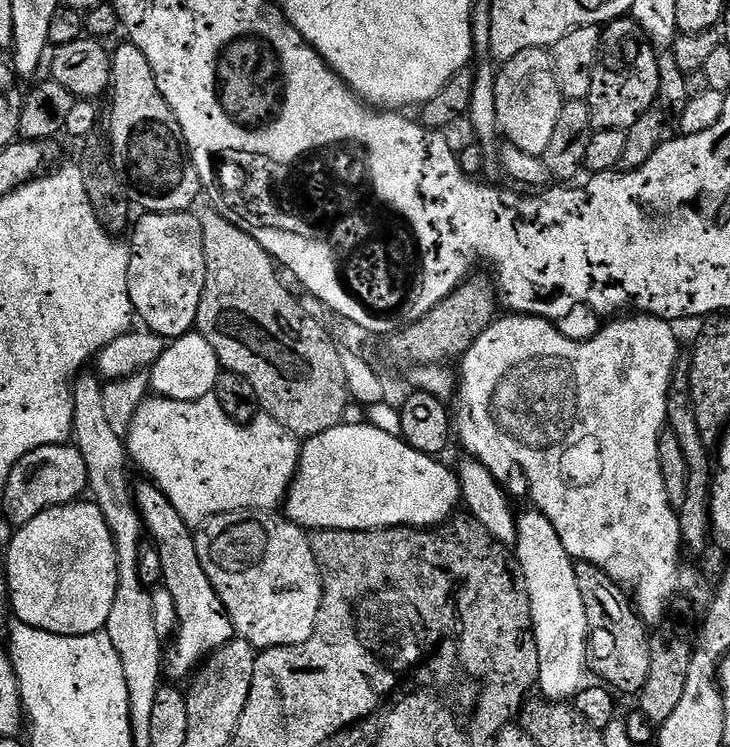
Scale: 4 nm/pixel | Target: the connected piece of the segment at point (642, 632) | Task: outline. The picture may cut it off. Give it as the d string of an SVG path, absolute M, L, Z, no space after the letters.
M577 564L578 588L582 590L582 602L586 602L586 618L588 619L588 666L591 675L596 675L597 681L603 682L609 689L620 692L639 694L646 686L646 677L650 675L650 632L643 620L634 611L633 605L620 597L621 589L606 574L596 576L590 568L581 568Z

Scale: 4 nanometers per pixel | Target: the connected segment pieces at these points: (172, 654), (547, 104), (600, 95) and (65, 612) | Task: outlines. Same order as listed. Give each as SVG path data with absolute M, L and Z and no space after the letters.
M137 483L134 488L136 508L140 511L140 518L151 543L155 544L162 558L162 587L170 594L170 598L174 598L176 607L176 634L171 637L166 652L166 676L172 682L187 681L212 653L233 640L236 628L228 616L226 606L222 606L222 598L218 598L214 586L210 586L206 570L202 570L193 529L189 528L178 510L174 510L170 498L166 498L157 484L143 483Z
M531 48L514 58L503 61L502 67L496 72L496 123L499 131L508 139L511 147L522 150L531 156L543 157L544 151L554 138L554 130L558 120L562 118L562 110L566 103L564 90L560 86L560 78L556 70L556 62L547 48Z
M621 18L607 25L599 62L602 74L595 77L590 97L592 123L597 129L630 130L645 114L653 111L660 95L659 61L657 49L652 47L635 20Z
M77 502L75 504L63 504L57 508L46 510L38 514L30 522L19 525L12 536L12 541L8 544L8 560L6 560L9 598L12 602L12 615L21 624L29 624L38 630L46 630L50 634L59 636L85 636L107 629L110 618L110 606L114 606L114 598L118 590L118 558L116 557L116 547L114 538L110 534L110 526L106 526L106 518L102 518L102 510L98 510L95 502Z

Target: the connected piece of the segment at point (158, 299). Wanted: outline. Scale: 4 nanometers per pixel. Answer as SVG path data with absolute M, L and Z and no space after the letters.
M195 211L186 212L149 212L141 215L141 220L131 229L132 240L130 239L130 251L128 253L128 293L132 303L133 313L138 317L147 331L153 332L156 336L163 336L165 341L171 342L177 340L179 336L185 336L187 332L196 328L196 319L198 318L198 306L202 302L202 290L206 286L206 250L202 246L202 226L200 225L201 217L195 216Z

